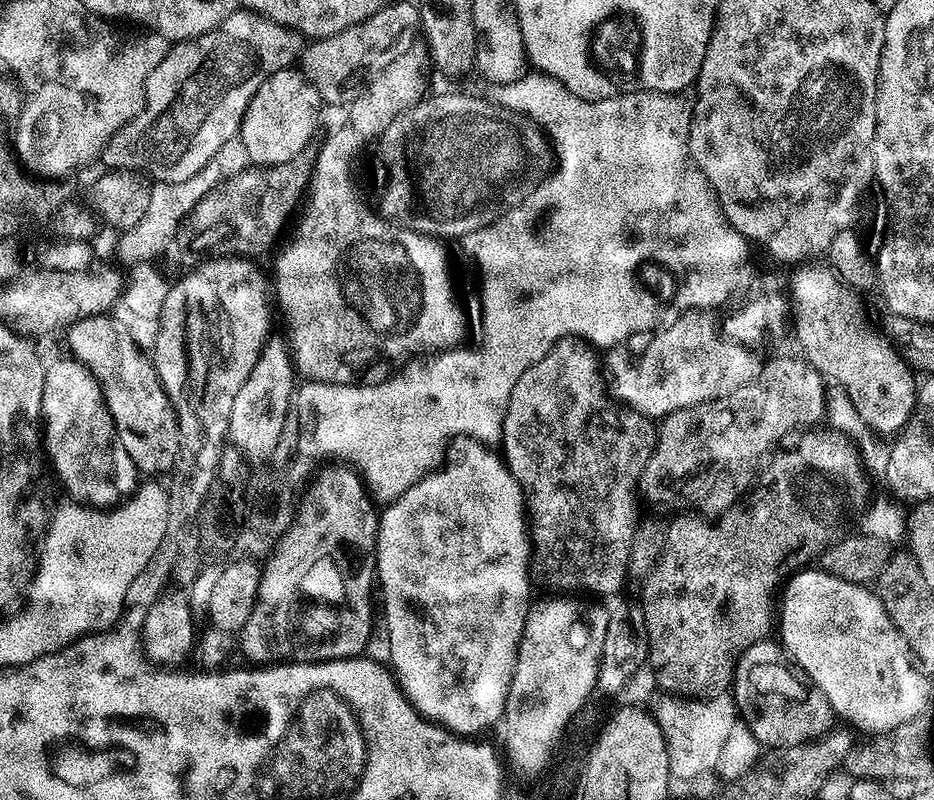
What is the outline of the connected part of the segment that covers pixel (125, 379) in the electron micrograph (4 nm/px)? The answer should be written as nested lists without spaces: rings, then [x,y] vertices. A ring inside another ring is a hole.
[[[107,315],[91,316],[66,329],[68,348],[73,357],[87,368],[88,373],[100,383],[104,401],[116,423],[116,433],[126,446],[126,454],[134,458],[141,473],[164,472],[173,467],[177,452],[181,448],[179,423],[176,412],[162,387],[140,388],[140,380],[153,379],[153,361],[145,357],[136,348],[128,348],[132,340],[116,328],[116,324]],[[108,348],[120,348],[117,352],[108,352]]]

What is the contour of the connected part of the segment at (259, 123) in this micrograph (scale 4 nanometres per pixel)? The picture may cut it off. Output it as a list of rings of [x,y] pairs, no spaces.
[[[295,67],[284,68],[278,74],[266,78],[248,103],[244,120],[240,123],[239,138],[249,150],[253,165],[278,165],[293,160],[304,148],[313,142],[316,119],[320,116],[322,101],[318,90]]]

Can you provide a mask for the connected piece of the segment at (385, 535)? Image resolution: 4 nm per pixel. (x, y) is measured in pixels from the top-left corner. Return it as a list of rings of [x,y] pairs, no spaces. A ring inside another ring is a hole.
[[[459,436],[449,444],[446,459],[441,467],[429,472],[410,490],[406,490],[406,494],[402,494],[400,499],[391,501],[385,507],[388,508],[385,512],[379,513],[376,529],[374,576],[378,581],[378,592],[384,595],[384,620],[388,623],[386,631],[392,655],[390,664],[400,690],[411,701],[412,707],[418,709],[421,716],[459,736],[471,736],[470,734],[482,732],[501,721],[508,698],[508,687],[516,669],[516,652],[520,649],[522,630],[528,617],[528,595],[533,588],[528,574],[530,533],[524,507],[524,492],[513,478],[507,464],[497,453],[495,456],[492,452],[495,451],[487,444],[479,444],[468,436]]]

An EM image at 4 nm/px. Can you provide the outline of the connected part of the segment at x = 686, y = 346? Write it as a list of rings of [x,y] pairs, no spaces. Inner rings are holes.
[[[687,310],[680,313],[674,326],[665,332],[656,333],[639,349],[640,356],[627,356],[620,352],[624,350],[609,351],[608,360],[606,356],[606,376],[610,381],[611,395],[615,399],[617,396],[625,409],[641,412],[649,418],[663,418],[683,408],[698,408],[709,402],[723,401],[720,400],[723,396],[731,397],[747,388],[760,375],[762,360],[752,353],[753,349],[749,345],[736,338],[727,340],[712,316],[715,315],[711,311]]]

